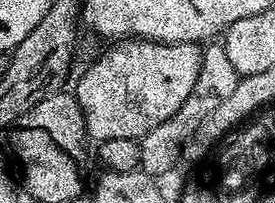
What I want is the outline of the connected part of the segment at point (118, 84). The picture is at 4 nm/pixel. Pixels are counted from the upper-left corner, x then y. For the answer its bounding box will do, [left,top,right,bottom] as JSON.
[74,39,202,143]

